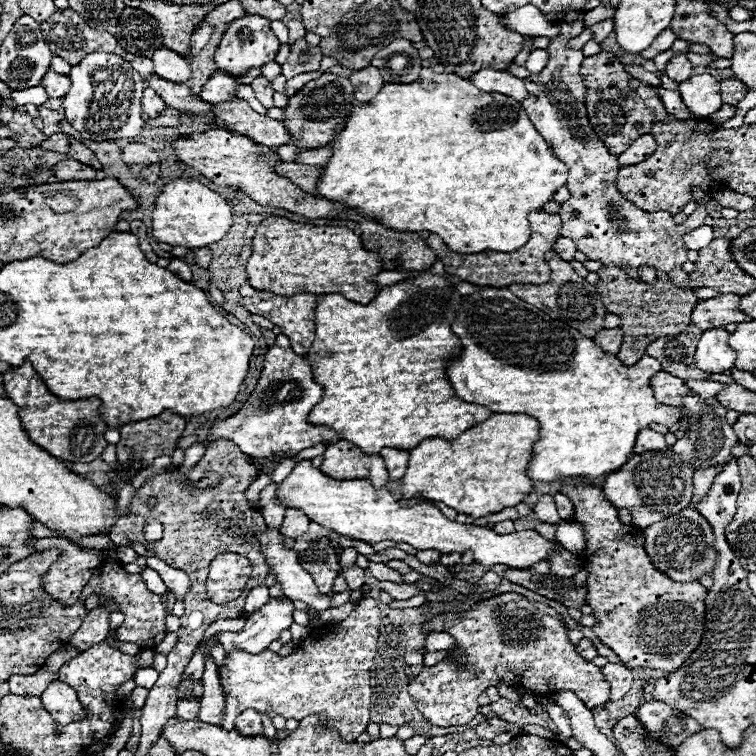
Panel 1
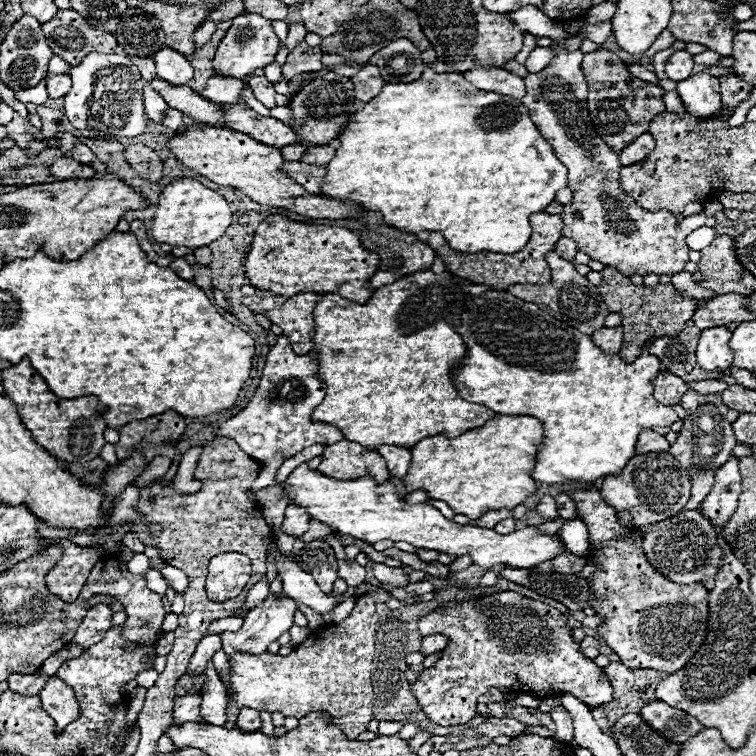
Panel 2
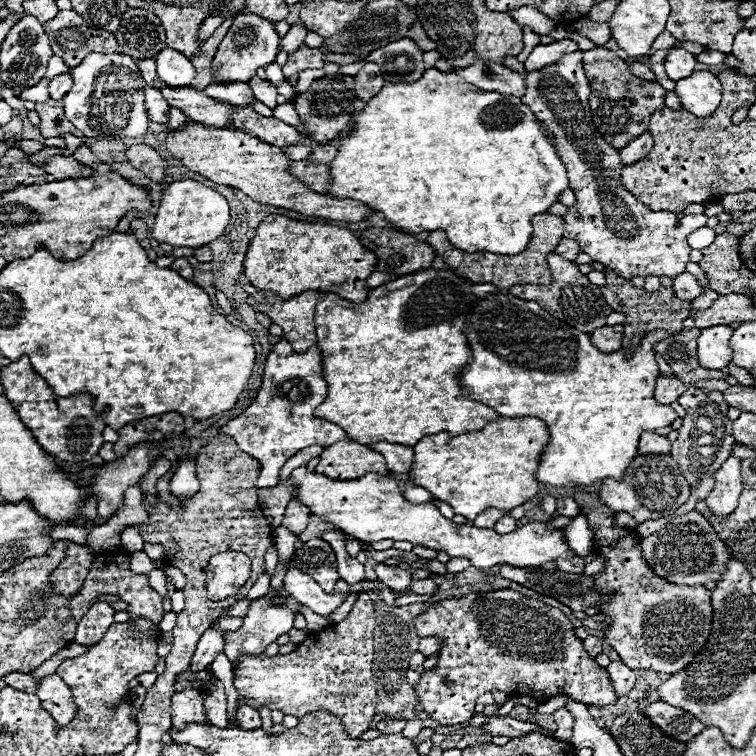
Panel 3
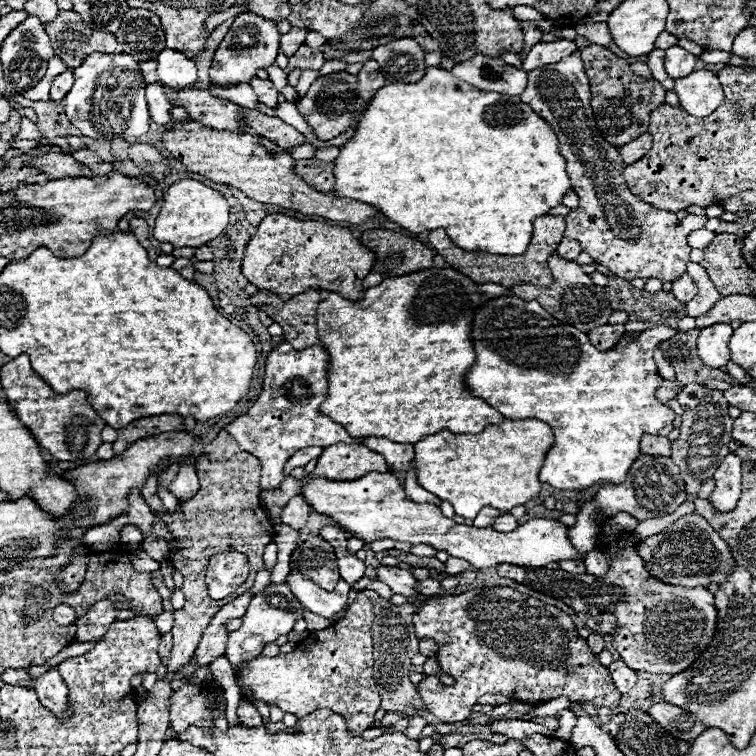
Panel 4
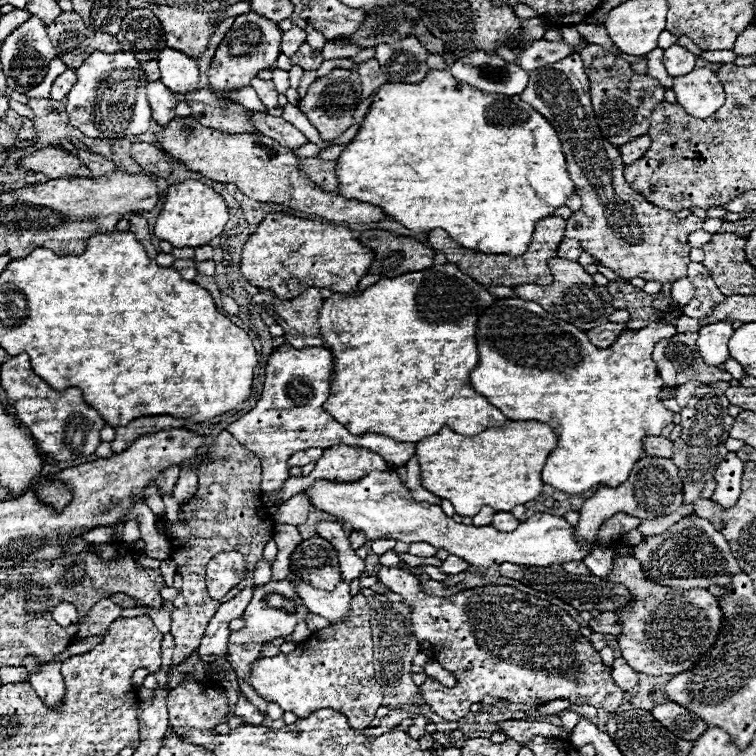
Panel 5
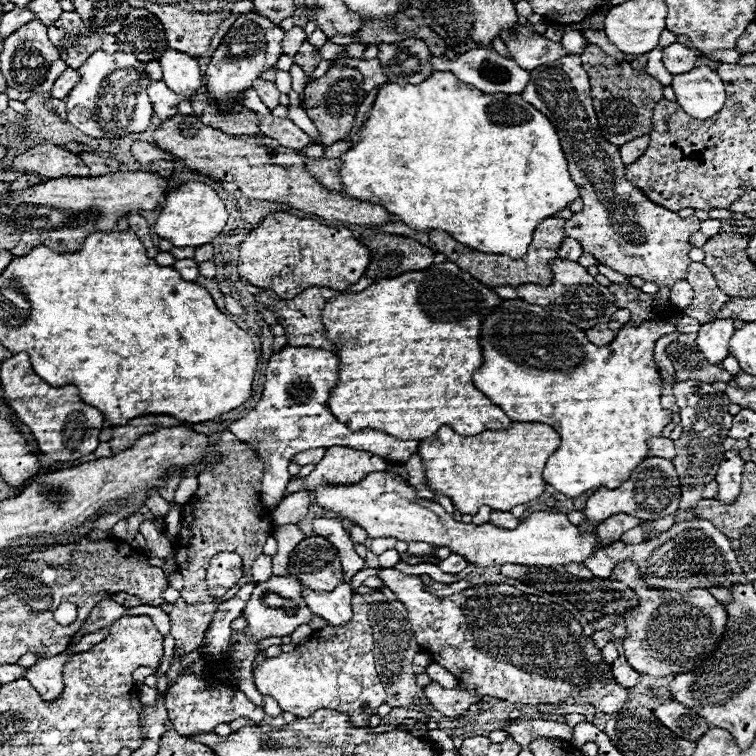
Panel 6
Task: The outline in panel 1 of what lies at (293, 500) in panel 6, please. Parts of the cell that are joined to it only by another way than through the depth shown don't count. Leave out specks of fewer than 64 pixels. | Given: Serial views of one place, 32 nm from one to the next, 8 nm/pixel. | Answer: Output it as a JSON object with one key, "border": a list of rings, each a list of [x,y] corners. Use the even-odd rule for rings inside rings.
{"border":[[[286,508],[286,516],[280,526],[280,532],[288,538],[300,538],[308,530],[308,524],[310,524],[310,518],[302,510]]]}

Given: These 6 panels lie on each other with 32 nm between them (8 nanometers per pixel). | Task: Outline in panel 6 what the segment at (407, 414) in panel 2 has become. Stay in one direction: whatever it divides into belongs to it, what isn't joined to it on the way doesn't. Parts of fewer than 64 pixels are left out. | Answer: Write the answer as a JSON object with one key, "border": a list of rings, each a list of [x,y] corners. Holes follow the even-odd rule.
{"border":[[[454,262],[434,264],[426,270],[378,280],[362,292],[340,292],[336,300],[330,298],[324,306],[322,322],[326,338],[336,344],[340,382],[330,392],[328,408],[350,430],[374,428],[400,440],[424,440],[442,424],[448,424],[462,436],[476,436],[484,430],[506,430],[512,420],[476,390],[472,382],[474,370],[484,362],[480,350],[480,326],[490,310],[502,302],[504,300],[490,286],[478,282],[468,272],[462,272]]]}

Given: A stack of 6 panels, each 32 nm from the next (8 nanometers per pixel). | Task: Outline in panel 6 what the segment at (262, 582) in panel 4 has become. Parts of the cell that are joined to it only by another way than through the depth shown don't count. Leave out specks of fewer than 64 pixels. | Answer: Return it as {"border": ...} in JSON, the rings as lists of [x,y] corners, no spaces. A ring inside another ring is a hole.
{"border":[[[260,554],[252,564],[252,578],[256,578],[256,582],[264,582],[270,576],[272,576],[272,558]]]}

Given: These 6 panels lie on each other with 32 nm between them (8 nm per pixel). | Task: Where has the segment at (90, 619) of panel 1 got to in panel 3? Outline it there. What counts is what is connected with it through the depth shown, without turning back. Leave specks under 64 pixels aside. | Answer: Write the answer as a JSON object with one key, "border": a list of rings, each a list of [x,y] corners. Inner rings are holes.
{"border":[[[96,602],[84,618],[78,622],[78,630],[74,642],[78,644],[96,644],[106,634],[110,624],[114,622],[116,610],[108,602]]]}

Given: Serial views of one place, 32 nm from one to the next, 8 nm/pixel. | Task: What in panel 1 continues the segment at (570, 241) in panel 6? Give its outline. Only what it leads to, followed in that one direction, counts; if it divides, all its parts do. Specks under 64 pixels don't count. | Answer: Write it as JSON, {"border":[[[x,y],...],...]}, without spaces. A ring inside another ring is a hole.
{"border":[[[558,238],[558,242],[554,244],[554,252],[562,258],[562,260],[566,260],[566,262],[572,262],[574,260],[574,252],[576,252],[576,246],[574,246],[574,242],[570,242],[570,238]]]}

